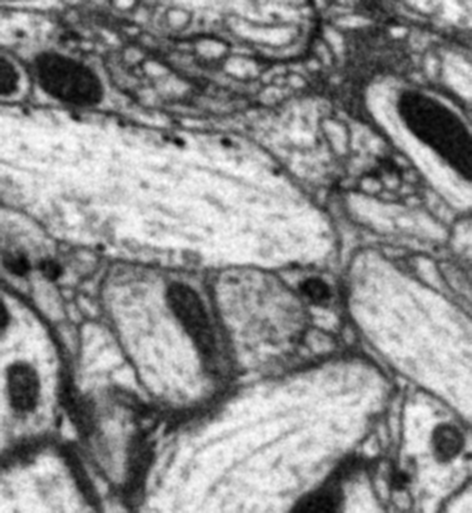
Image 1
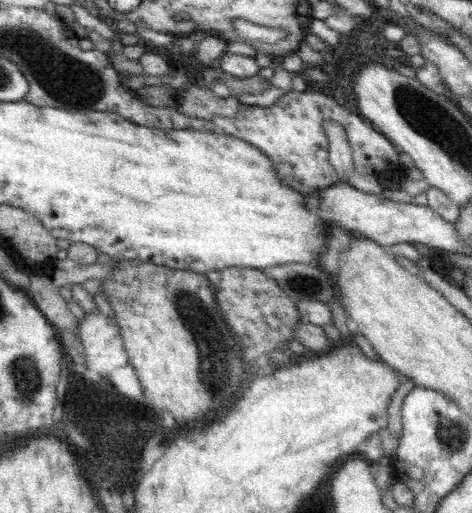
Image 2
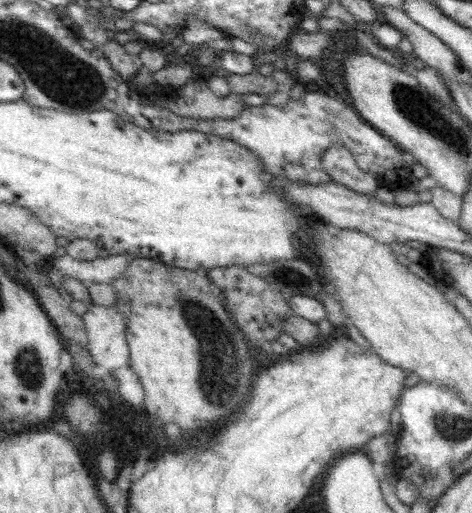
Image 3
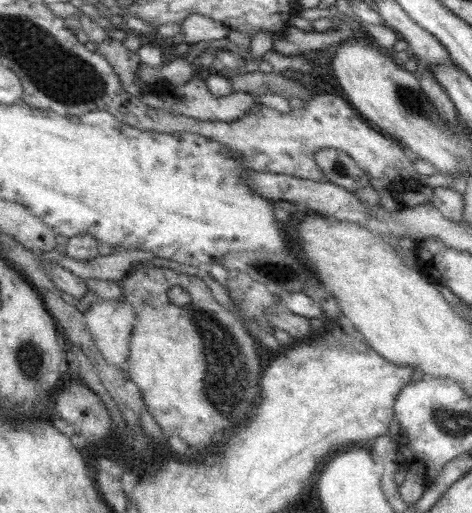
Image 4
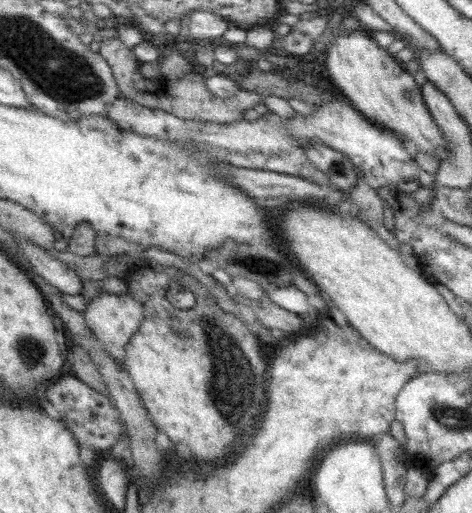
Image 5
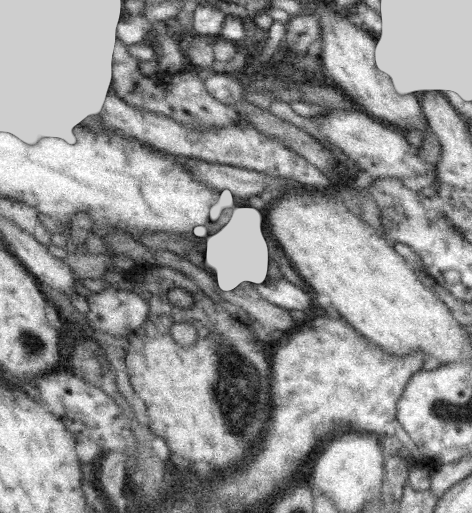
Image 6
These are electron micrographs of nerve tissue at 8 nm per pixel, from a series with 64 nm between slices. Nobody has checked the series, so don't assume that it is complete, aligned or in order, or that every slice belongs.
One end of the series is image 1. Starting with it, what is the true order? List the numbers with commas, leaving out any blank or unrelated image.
1, 2, 3, 4, 5, 6

